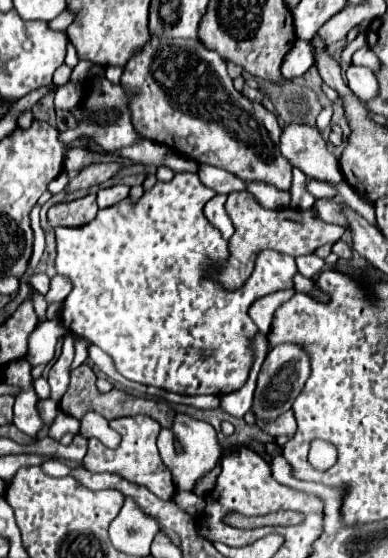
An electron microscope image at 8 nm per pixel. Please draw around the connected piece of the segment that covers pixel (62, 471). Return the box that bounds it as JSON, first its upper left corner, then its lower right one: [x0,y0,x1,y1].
[42,460,70,476]

